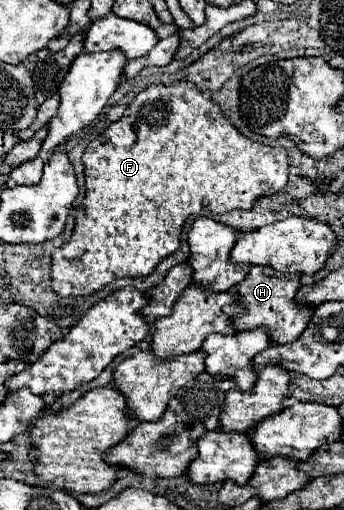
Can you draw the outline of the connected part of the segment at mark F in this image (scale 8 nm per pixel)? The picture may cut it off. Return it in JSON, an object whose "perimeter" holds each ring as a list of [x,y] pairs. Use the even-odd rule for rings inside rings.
{"perimeter":[[[178,81],[176,85],[150,85],[148,89],[144,89],[142,93],[138,93],[132,103],[128,105],[126,113],[122,115],[120,121],[112,123],[102,135],[98,135],[94,141],[88,143],[84,155],[82,155],[82,163],[84,163],[84,173],[86,173],[86,197],[82,203],[82,209],[76,209],[76,225],[72,231],[72,237],[68,243],[64,243],[60,249],[56,249],[52,253],[52,289],[60,295],[60,297],[76,297],[76,295],[92,295],[96,293],[100,287],[112,283],[114,279],[120,277],[146,277],[154,271],[154,267],[168,257],[170,253],[174,253],[178,249],[178,239],[180,239],[180,231],[184,221],[190,215],[200,215],[200,213],[212,213],[212,215],[222,215],[234,209],[252,209],[254,201],[258,201],[260,197],[266,195],[274,195],[278,193],[286,181],[288,181],[288,155],[284,153],[284,149],[276,149],[276,147],[268,147],[268,145],[260,145],[254,143],[246,137],[242,137],[234,125],[224,117],[224,113],[220,111],[220,107],[212,101],[206,99],[196,85],[188,85],[186,81]]]}

